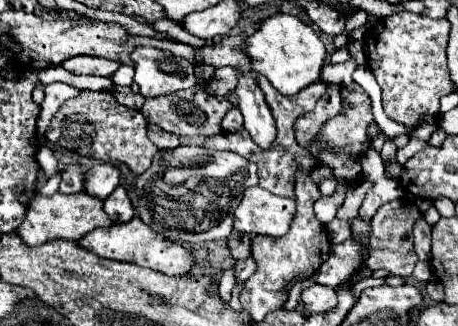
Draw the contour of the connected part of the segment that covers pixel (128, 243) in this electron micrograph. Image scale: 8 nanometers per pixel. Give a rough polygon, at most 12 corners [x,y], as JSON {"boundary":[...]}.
{"boundary":[[138,215],[78,243],[100,257],[172,275],[194,253],[164,241]]}

